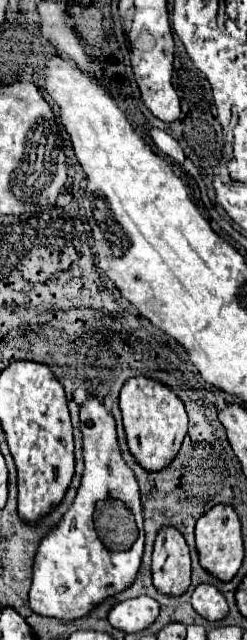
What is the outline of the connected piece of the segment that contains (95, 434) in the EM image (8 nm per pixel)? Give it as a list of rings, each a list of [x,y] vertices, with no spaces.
[[[89,396],[87,402],[81,406],[81,432],[83,432],[83,458],[85,458],[85,472],[81,478],[81,486],[77,490],[71,508],[39,542],[33,562],[33,584],[29,592],[29,604],[37,614],[53,616],[61,620],[83,618],[85,614],[89,614],[89,610],[95,604],[127,588],[135,580],[143,556],[143,542],[135,542],[131,550],[121,550],[121,552],[107,550],[107,546],[99,542],[99,536],[91,526],[91,514],[95,502],[111,494],[113,498],[123,498],[123,502],[131,506],[135,520],[139,522],[139,534],[143,534],[143,508],[141,508],[137,478],[121,456],[115,418],[99,402],[97,396]]]

